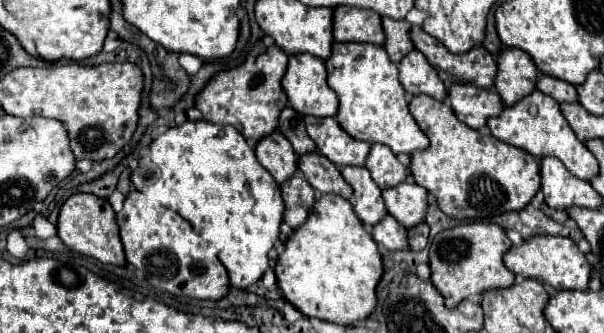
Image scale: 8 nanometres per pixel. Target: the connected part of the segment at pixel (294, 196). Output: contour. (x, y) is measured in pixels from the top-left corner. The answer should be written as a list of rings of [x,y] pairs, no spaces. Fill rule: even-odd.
[[[299,171],[291,177],[291,181],[283,181],[279,189],[285,201],[283,221],[295,229],[307,219],[307,213],[311,211],[311,205],[315,203],[315,191],[311,189],[311,185],[305,181],[305,177]]]

